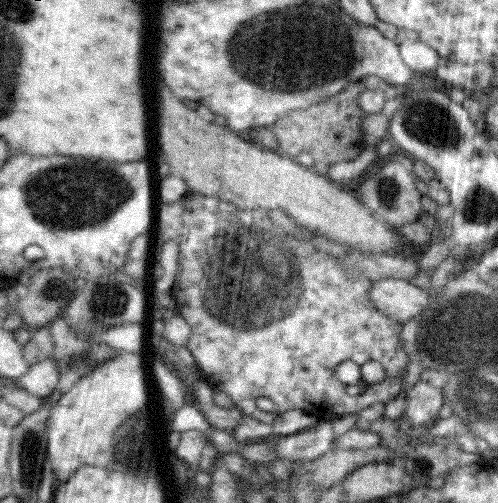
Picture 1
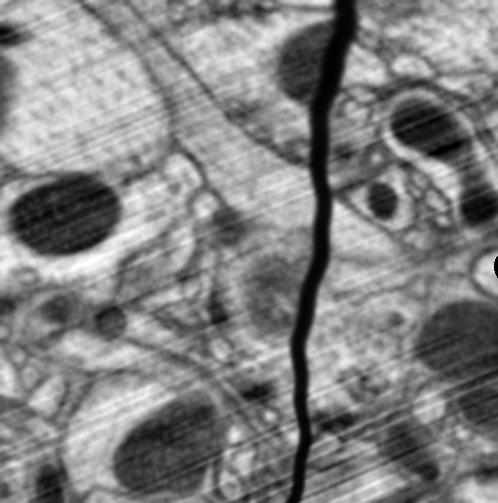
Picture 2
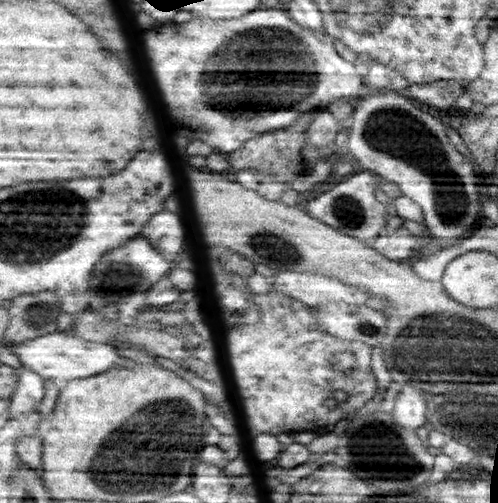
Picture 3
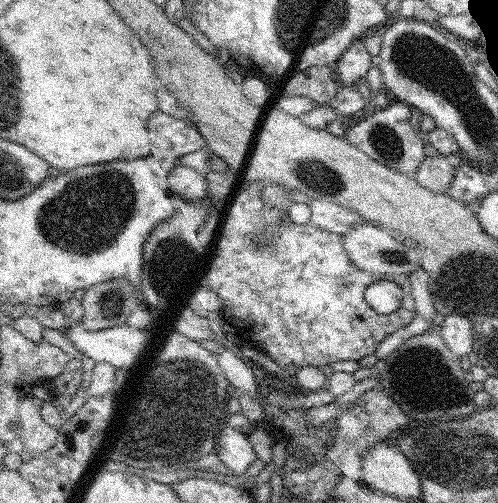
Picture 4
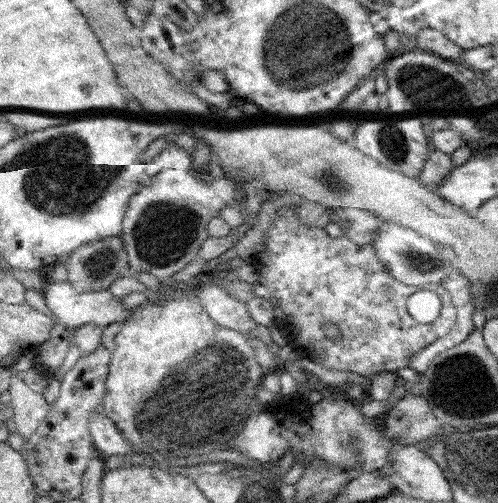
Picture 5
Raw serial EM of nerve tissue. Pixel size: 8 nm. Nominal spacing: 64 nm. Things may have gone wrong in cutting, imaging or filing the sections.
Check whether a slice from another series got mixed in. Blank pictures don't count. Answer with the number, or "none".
none

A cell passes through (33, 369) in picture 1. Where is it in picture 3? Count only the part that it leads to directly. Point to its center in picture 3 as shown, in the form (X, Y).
(31, 390)

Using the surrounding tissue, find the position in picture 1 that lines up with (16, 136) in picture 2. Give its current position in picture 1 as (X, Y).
(22, 114)

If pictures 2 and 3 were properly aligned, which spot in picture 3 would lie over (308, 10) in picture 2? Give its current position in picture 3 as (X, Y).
(225, 19)

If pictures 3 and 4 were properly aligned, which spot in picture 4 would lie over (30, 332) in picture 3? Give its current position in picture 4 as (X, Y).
(99, 325)

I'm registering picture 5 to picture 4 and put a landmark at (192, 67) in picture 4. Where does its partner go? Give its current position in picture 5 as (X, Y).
(172, 96)

